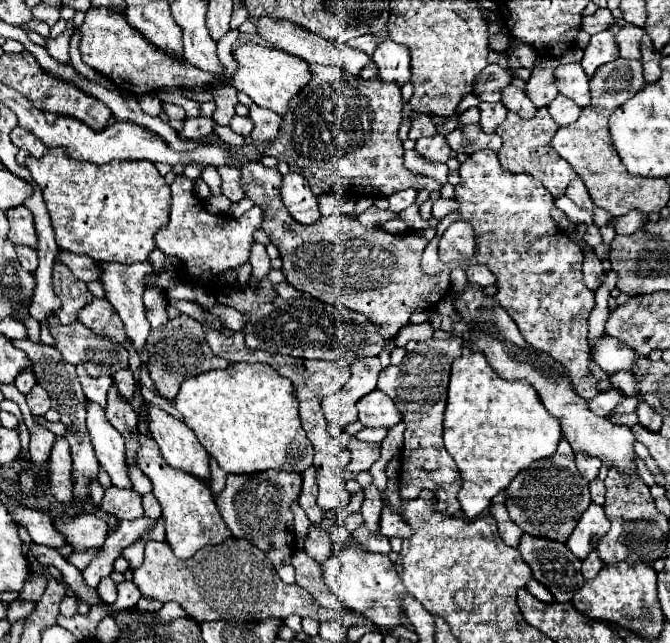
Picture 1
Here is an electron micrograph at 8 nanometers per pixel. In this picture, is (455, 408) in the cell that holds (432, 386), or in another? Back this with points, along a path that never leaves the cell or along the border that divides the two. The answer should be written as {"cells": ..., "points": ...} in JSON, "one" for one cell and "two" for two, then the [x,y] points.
{"cells":"two","points":[[460,488],[463,483],[462,474],[459,472],[452,456],[446,451],[443,438],[443,424],[451,366],[460,357],[463,347]]}

